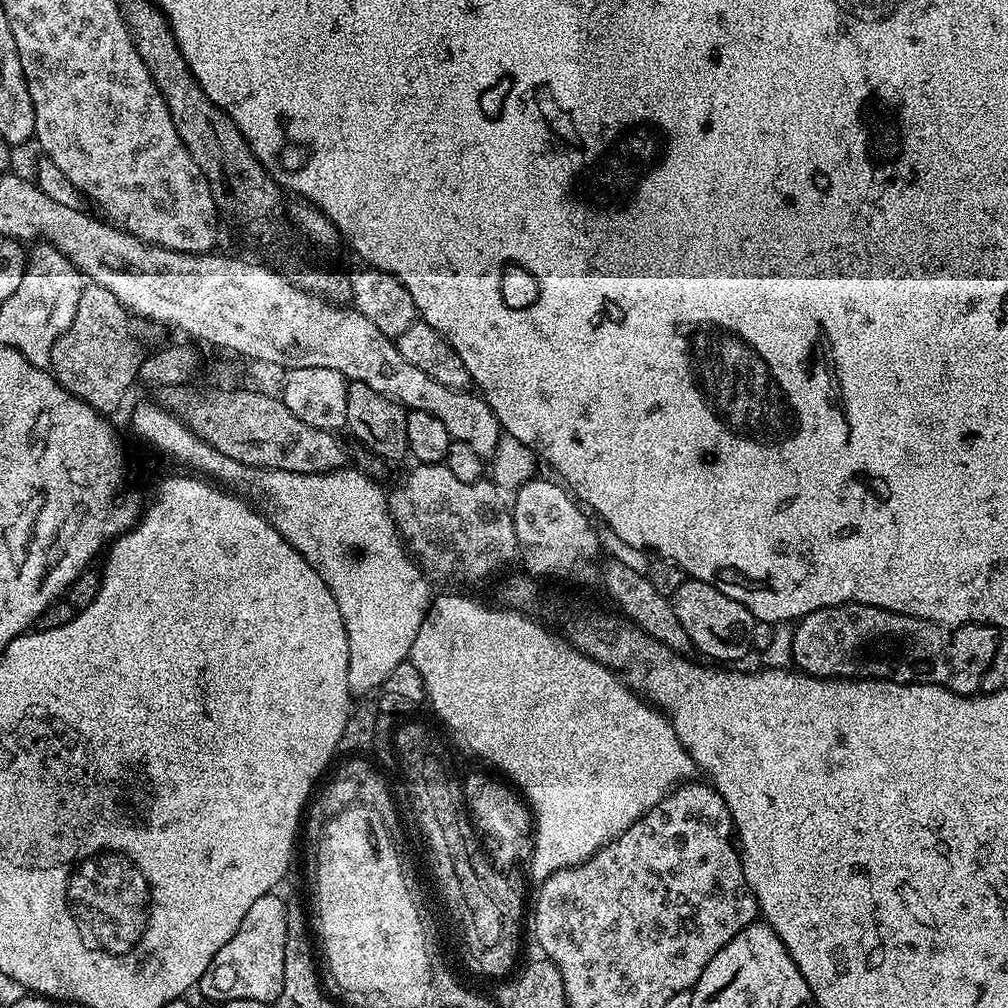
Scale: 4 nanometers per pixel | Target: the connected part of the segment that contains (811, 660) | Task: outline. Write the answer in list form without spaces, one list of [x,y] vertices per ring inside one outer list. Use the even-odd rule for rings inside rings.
[[[839,604],[830,606],[822,610],[814,610],[806,614],[795,625],[793,634],[792,664],[799,671],[806,673],[808,676],[823,676],[825,678],[859,678],[862,680],[897,680],[900,684],[937,684],[946,690],[956,692],[960,696],[974,696],[981,691],[980,683],[994,658],[994,650],[998,646],[1000,636],[997,629],[991,624],[961,624],[959,626],[949,626],[946,624],[935,624],[932,620],[919,620],[906,614],[891,612],[885,608],[875,608],[865,604]]]

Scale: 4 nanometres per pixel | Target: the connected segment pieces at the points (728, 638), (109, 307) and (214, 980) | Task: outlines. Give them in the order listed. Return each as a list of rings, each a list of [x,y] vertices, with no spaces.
[[[685,579],[670,599],[674,614],[678,614],[678,622],[682,622],[682,630],[686,630],[692,640],[692,648],[705,652],[709,661],[732,662],[728,660],[740,660],[747,652],[753,651],[752,635],[758,623],[756,617],[749,608],[742,606],[742,602],[722,594],[722,590],[715,588],[711,582]]]
[[[89,283],[82,298],[78,298],[78,310],[74,322],[58,338],[50,354],[50,371],[56,381],[70,394],[86,402],[96,412],[116,412],[124,404],[132,383],[137,383],[145,353],[132,337],[128,325],[130,313],[102,286]]]
[[[269,894],[258,898],[242,926],[234,930],[234,938],[214,954],[206,974],[202,974],[198,985],[208,1000],[253,1000],[266,1006],[275,1005],[278,994],[282,994],[282,961],[286,951],[286,914],[288,906],[285,897]]]

